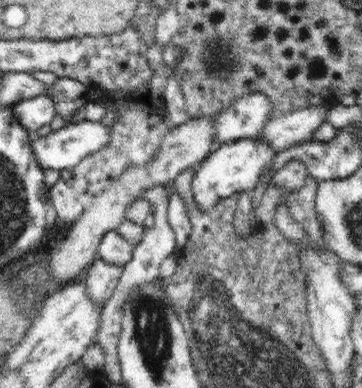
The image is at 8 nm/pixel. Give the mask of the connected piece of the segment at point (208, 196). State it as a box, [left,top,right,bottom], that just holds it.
[192,137,276,212]

